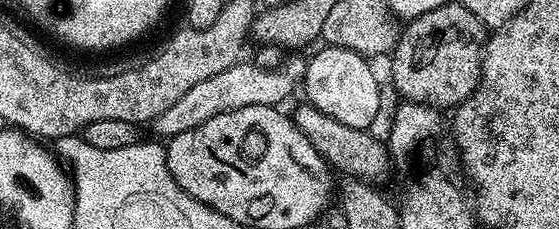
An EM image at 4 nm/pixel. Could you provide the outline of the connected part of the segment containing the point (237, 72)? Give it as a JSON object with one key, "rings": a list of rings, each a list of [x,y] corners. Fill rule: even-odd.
{"rings":[[[302,54],[287,55],[281,63],[273,68],[257,68],[252,62],[239,62],[228,70],[220,70],[220,74],[212,74],[212,78],[204,78],[204,82],[196,82],[196,86],[191,86],[188,94],[184,94],[184,98],[172,102],[172,106],[168,106],[168,110],[164,110],[164,114],[156,114],[156,118],[152,121],[152,129],[154,128],[156,135],[163,136],[163,138],[158,138],[169,142],[176,134],[184,134],[184,130],[196,130],[196,126],[204,126],[204,122],[208,122],[208,118],[216,118],[216,114],[228,114],[228,110],[244,110],[244,106],[273,108],[281,105],[281,100],[288,99],[297,88],[299,91],[300,85],[306,79],[307,57],[300,55]]]}

